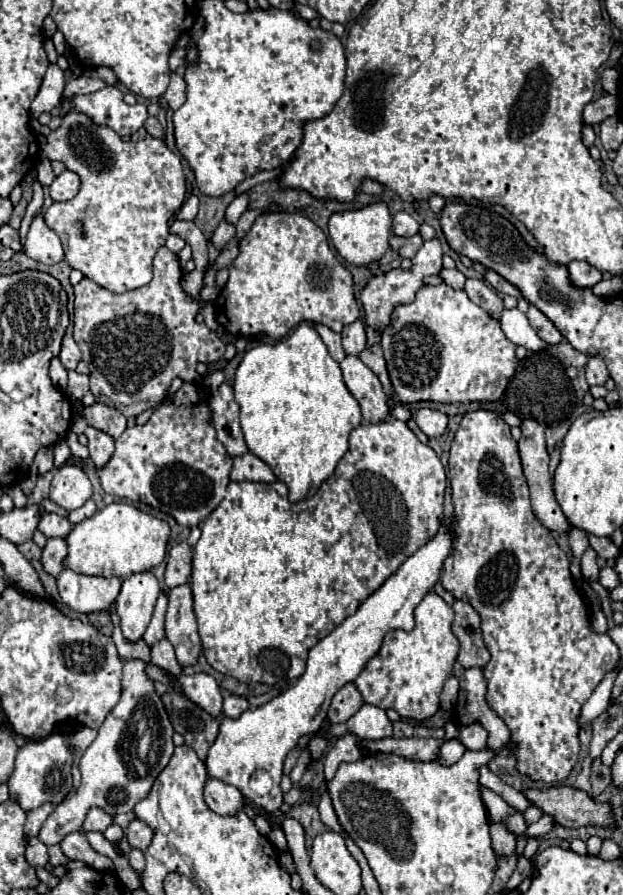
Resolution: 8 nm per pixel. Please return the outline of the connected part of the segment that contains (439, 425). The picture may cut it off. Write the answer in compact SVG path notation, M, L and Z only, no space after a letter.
M419 409L415 421L427 437L441 437L447 429L447 415L435 409Z

